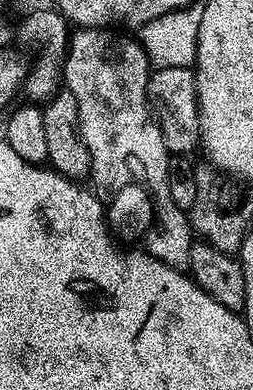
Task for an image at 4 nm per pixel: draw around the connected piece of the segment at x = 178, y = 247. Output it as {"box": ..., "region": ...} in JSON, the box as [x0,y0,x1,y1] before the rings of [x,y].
{"box":[61,28,193,271],"region":[[[111,28],[76,29],[70,35],[67,56],[63,60],[61,82],[65,89],[73,92],[73,96],[77,96],[79,101],[79,131],[85,148],[89,148],[91,157],[89,182],[92,182],[90,185],[100,195],[106,194],[106,196],[113,190],[111,174],[115,178],[121,178],[119,180],[131,179],[143,186],[154,202],[154,225],[145,235],[146,253],[152,258],[169,264],[174,270],[186,271],[191,265],[193,231],[188,211],[177,208],[177,204],[173,204],[173,196],[169,196],[167,145],[147,100],[147,80],[152,65],[140,41],[134,37],[126,38],[123,34],[114,34],[115,32]]]}

